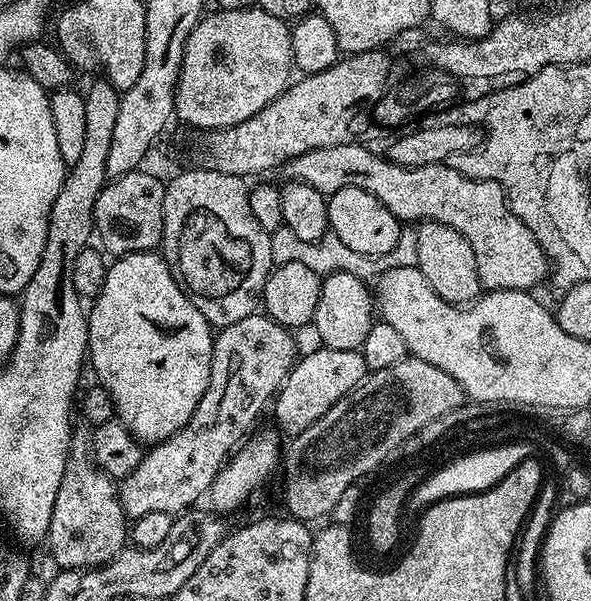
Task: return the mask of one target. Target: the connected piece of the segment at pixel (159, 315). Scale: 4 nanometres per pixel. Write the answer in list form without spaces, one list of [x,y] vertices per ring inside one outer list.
[[[158,251],[134,252],[128,256],[118,257],[108,267],[105,286],[101,286],[101,294],[94,297],[92,306],[87,312],[87,350],[89,353],[89,364],[95,367],[95,376],[98,383],[111,396],[111,401],[115,407],[115,414],[120,424],[123,424],[131,431],[132,436],[141,441],[144,445],[154,446],[163,440],[168,440],[197,410],[197,402],[201,402],[201,394],[205,394],[205,386],[209,386],[209,370],[211,369],[211,342],[213,339],[212,325],[207,323],[207,319],[193,306],[193,302],[183,291],[183,285],[173,275],[173,269],[166,259]]]

